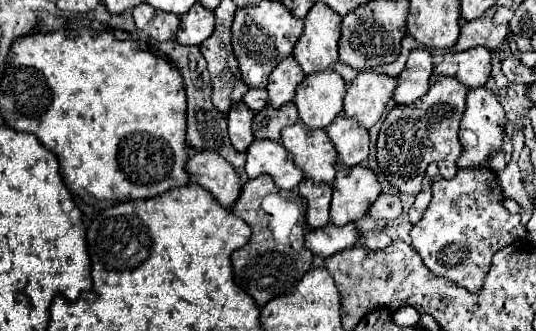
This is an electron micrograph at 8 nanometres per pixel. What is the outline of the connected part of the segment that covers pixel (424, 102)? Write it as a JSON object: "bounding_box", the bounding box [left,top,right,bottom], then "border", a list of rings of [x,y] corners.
{"bounding_box":[377,75,467,197],"border":[[[433,75],[429,91],[423,97],[419,97],[413,105],[395,105],[387,113],[377,137],[377,165],[401,195],[415,197],[421,193],[425,169],[429,163],[439,165],[441,177],[455,177],[455,163],[461,153],[457,131],[465,113],[465,97],[467,87],[461,81],[453,77]]]}

